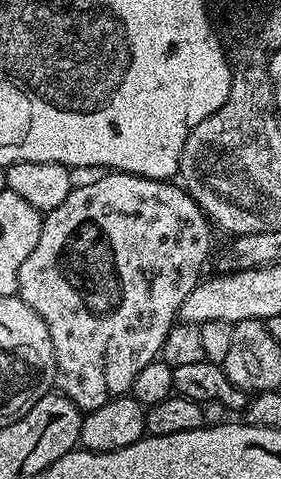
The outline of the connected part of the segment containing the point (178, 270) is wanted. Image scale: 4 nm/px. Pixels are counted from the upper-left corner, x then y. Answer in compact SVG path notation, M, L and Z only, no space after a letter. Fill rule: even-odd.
M117 171L103 172L95 181L79 184L68 195L68 199L64 199L64 203L56 207L56 211L43 216L40 239L36 239L36 247L32 247L32 255L28 255L24 263L20 263L16 296L24 303L28 303L28 307L32 307L32 311L36 311L40 319L44 319L48 327L48 335L52 335L52 347L58 368L57 392L63 393L83 411L104 407L104 403L108 403L111 397L121 397L130 393L136 375L140 375L140 371L144 371L144 367L148 367L148 363L152 363L161 354L162 344L168 331L178 321L180 303L188 299L188 295L198 286L203 276L202 268L210 257L210 229L212 230L212 225L206 214L190 198L190 194L181 184L173 180L153 181L150 177L137 177L135 173Z

